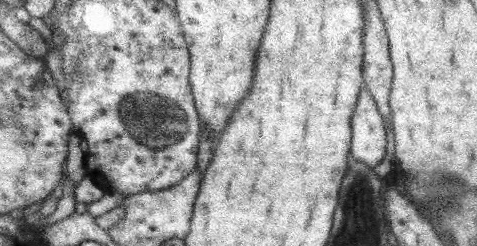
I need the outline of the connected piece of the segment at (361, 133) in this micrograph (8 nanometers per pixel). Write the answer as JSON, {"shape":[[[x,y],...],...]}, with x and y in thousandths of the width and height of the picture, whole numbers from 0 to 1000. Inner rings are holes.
{"shape":[[[774,346],[761,354],[753,394],[753,435],[742,467],[740,626],[769,671],[799,671],[811,638],[816,541],[807,472],[795,443],[786,386]]]}

